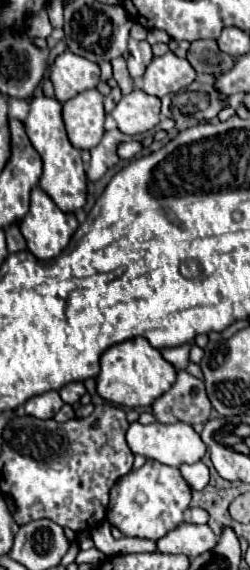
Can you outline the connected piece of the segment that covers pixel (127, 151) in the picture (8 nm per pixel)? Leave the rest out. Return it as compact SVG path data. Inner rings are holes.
M128 141L128 143L122 143L118 145L118 157L120 159L132 159L136 153L140 153L142 145L138 141Z

